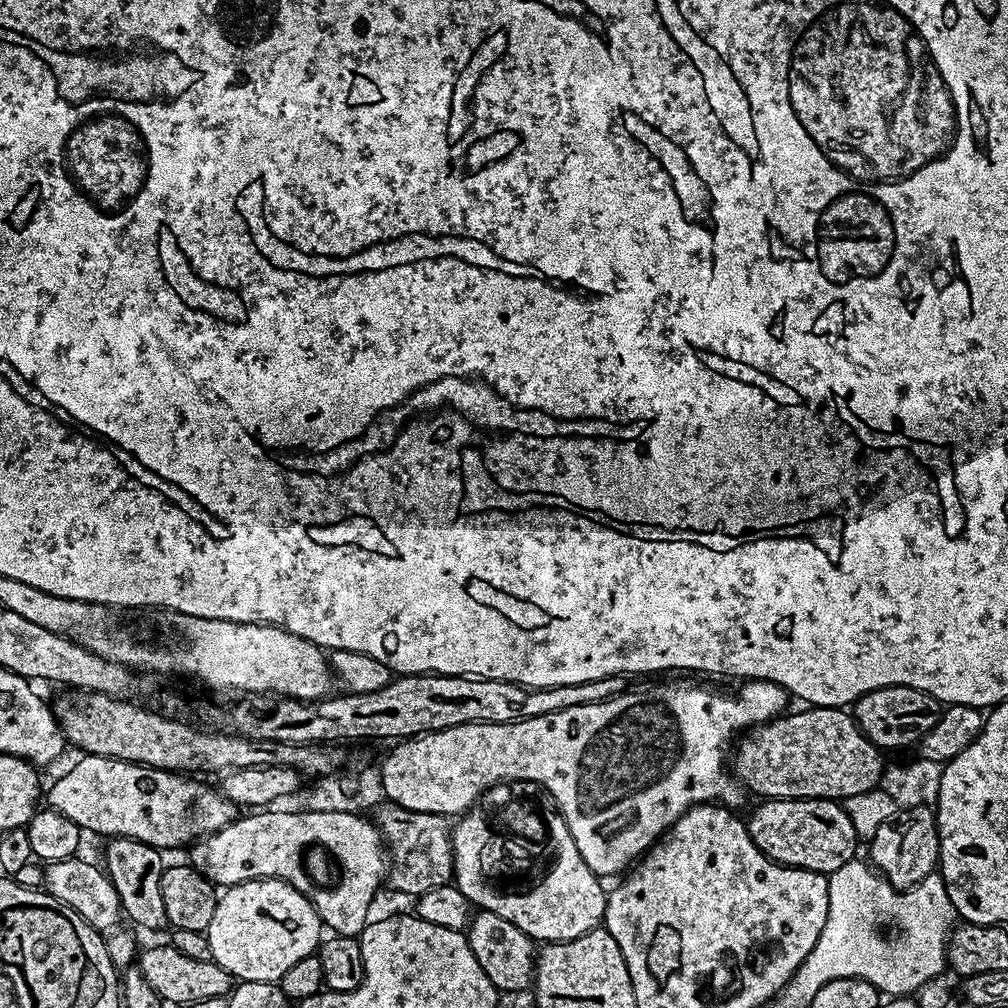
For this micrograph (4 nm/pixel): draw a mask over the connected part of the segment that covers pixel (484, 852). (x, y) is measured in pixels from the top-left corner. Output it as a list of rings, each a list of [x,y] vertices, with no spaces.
[[[526,800],[505,812],[488,804],[484,812],[476,806],[463,813],[450,828],[454,883],[477,909],[514,922],[514,926],[531,936],[533,941],[573,940],[592,928],[601,927],[608,901],[606,888],[600,885],[603,884],[601,877],[595,876],[590,866],[582,862],[570,826],[566,826],[556,805],[544,800]]]

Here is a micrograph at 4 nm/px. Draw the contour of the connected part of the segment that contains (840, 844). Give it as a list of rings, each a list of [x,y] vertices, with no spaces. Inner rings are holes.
[[[764,798],[760,805],[746,816],[748,833],[775,864],[785,864],[791,868],[814,870],[831,874],[838,866],[846,866],[857,855],[858,837],[850,814],[846,814],[843,803],[834,800],[774,800]]]

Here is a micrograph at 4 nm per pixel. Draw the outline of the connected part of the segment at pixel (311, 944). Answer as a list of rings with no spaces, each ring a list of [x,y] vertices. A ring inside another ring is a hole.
[[[247,880],[219,893],[206,933],[210,954],[237,981],[278,982],[296,962],[313,955],[322,943],[320,915],[305,893],[284,880]]]

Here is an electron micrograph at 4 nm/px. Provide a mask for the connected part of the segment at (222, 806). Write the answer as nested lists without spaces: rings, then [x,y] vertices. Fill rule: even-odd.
[[[84,754],[79,758],[69,772],[62,773],[49,788],[47,785],[46,804],[85,833],[97,832],[103,838],[125,836],[167,850],[191,845],[237,819],[238,805],[227,800],[219,787],[203,784],[203,779],[109,756]]]

